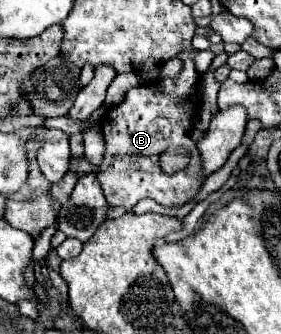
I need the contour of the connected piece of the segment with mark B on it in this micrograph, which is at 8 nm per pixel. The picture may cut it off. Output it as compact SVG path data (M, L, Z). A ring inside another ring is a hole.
M195 48L179 52L183 62L181 72L175 78L161 78L157 82L141 84L125 94L125 100L113 106L101 120L101 132L105 138L105 154L99 164L97 180L105 192L109 206L123 206L131 210L139 200L151 198L167 208L179 208L193 200L201 190L207 174L203 172L203 158L191 140L191 128L201 108L199 80L193 54ZM169 146L185 146L191 152L191 162L183 172L167 176L159 166L159 154Z

